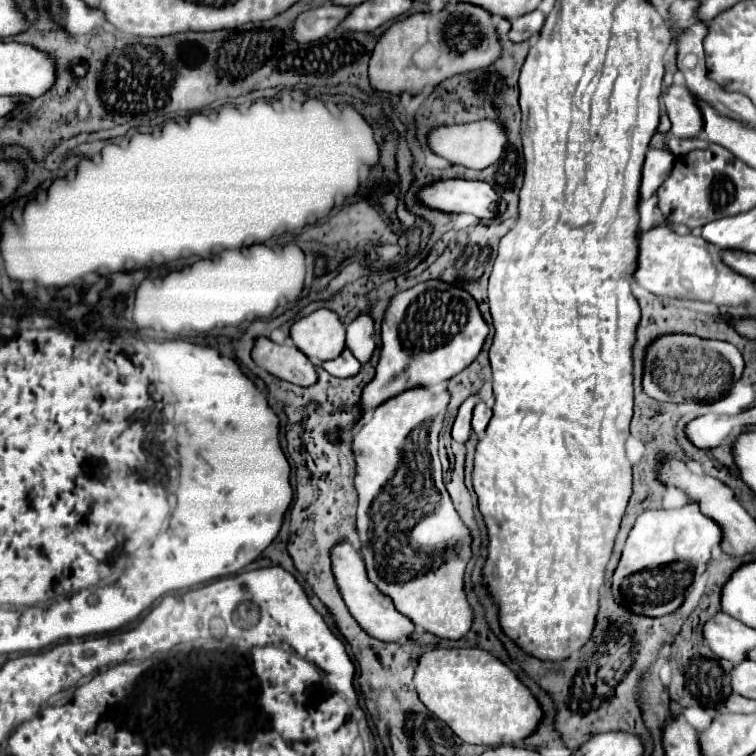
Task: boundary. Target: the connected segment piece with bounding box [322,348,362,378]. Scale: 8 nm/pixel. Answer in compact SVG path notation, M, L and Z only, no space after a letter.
M346 348L338 358L334 360L328 360L322 364L324 370L328 370L332 376L338 376L338 378L348 378L348 376L354 376L360 372L360 362L356 360L356 356Z

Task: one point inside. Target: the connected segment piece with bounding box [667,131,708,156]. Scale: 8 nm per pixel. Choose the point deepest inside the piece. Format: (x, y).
(678, 146)

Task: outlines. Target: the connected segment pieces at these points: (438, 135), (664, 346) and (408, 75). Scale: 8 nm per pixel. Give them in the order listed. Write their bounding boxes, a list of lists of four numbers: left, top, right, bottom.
[[428,120,506,170],[642,334,732,402],[370,4,500,96]]

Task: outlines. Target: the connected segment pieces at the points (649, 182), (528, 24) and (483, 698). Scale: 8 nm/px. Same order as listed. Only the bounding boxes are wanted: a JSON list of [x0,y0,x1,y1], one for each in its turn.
[[640,150,674,202],[508,10,544,42],[414,648,542,746]]

